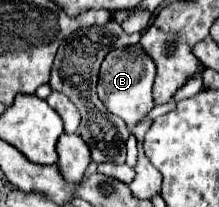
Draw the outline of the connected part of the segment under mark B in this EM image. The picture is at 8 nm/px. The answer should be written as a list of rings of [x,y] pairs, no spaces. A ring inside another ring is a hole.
[[[129,45],[123,49],[113,49],[99,73],[97,93],[103,105],[117,117],[121,117],[129,127],[137,125],[151,109],[153,109],[153,97],[151,97],[151,85],[155,79],[155,65],[153,61],[143,53],[139,45]]]

